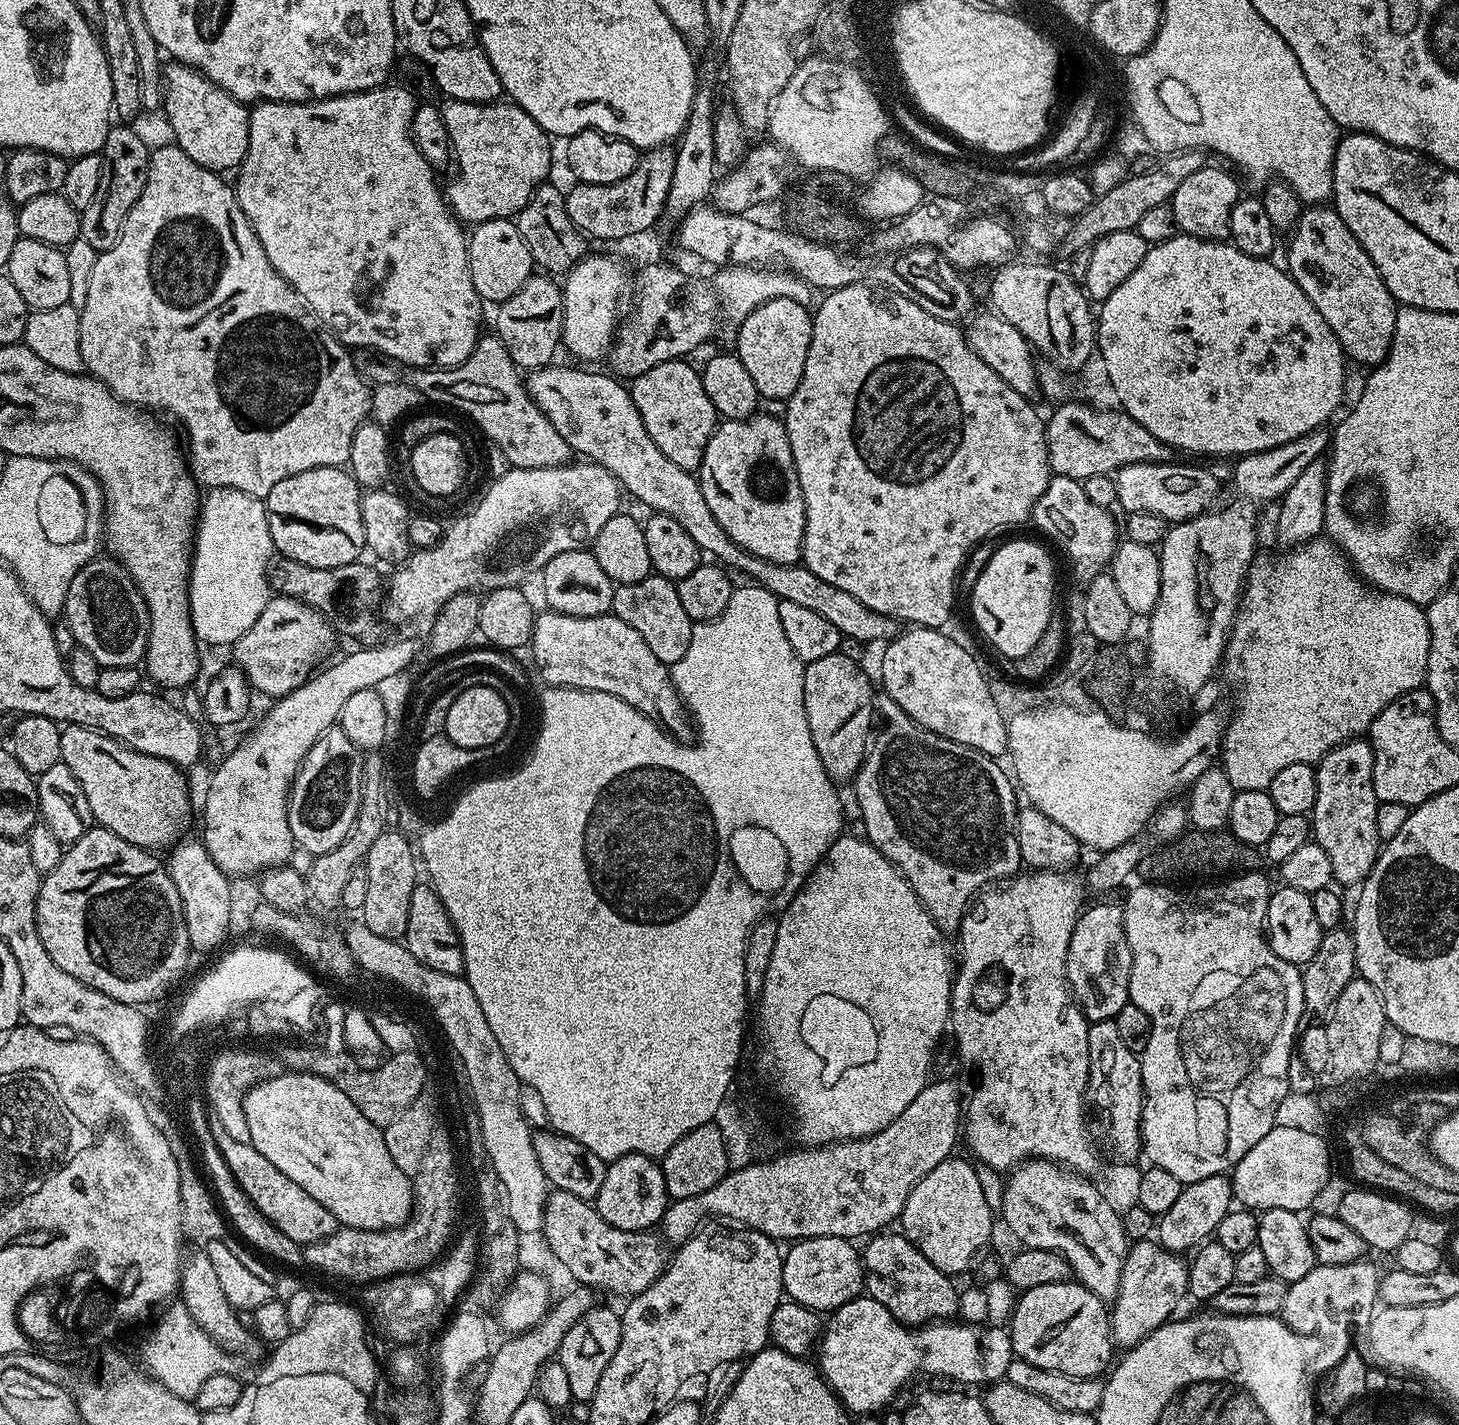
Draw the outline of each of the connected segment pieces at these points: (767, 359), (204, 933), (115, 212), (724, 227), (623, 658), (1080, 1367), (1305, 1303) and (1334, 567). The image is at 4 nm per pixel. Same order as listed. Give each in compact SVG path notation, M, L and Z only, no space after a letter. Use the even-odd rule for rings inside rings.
M774 298L758 306L738 324L734 354L746 366L758 394L765 401L787 402L802 382L806 353L810 350L813 313L788 298Z
M203 839L179 841L167 853L166 867L170 878L174 878L174 886L178 886L178 894L184 903L188 937L193 949L198 953L212 952L228 936L228 927L232 924L232 888L229 877L210 858Z
M109 127L108 133L106 134L106 142L102 149L104 158L102 182L98 185L98 194L94 194L94 202L90 202L90 206L86 206L86 210L80 214L79 237L88 242L96 253L110 250L110 246L114 246L114 242L118 242L118 238L122 234L122 226L126 222L126 218L130 214L134 202L138 202L138 198L142 194L142 186L146 186L148 158L150 155L149 145L144 145L143 138L134 129L116 127Z
M715 206L694 207L679 221L680 244L690 255L697 256L698 259L705 260L708 264L781 269L785 272L792 272L816 290L819 288L831 290L847 284L858 284L861 283L863 277L865 281L891 288L892 291L902 294L902 298L909 298L910 302L921 306L926 314L952 323L960 322L964 316L969 317L975 309L974 296L967 282L960 277L963 275L960 275L959 269L953 267L948 261L939 261L936 269L939 285L946 288L952 296L950 304L942 305L924 294L916 292L914 286L910 286L910 283L904 282L898 274L893 272L891 263L872 264L864 272L859 258L847 256L844 253L847 251L841 250L839 247L831 244L815 244L812 240L799 236L795 230L783 232L780 228L763 228L758 221L751 220L750 217L751 215L739 212L723 212L721 208ZM863 272L864 276L860 276Z
M544 610L537 615L536 624L532 627L532 638L530 641L530 649L532 648L532 656L536 659L536 664L540 667L540 676L548 686L557 688L581 688L582 690L590 690L591 692L601 692L602 694L610 694L614 698L618 698L622 702L626 702L630 706L634 706L634 710L638 710L646 718L650 718L659 728L663 728L673 740L688 742L693 739L694 725L685 709L684 700L678 694L676 683L672 680L672 673L669 665L658 662L658 658L650 651L650 646L646 646L646 641L638 635L638 630L634 630L631 626L626 626L626 622L622 622L622 618L614 615L607 616L567 616L561 612L553 612Z
M1079 1282L1034 1286L1018 1298L1010 1327L1015 1359L1078 1378L1100 1378L1109 1371L1114 1341L1105 1301Z
M1368 1258L1345 1264L1317 1264L1300 1281L1288 1284L1286 1302L1282 1302L1278 1315L1284 1323L1300 1333L1313 1331L1312 1312L1316 1316L1328 1316L1333 1312L1336 1316L1345 1316L1354 1327L1367 1329L1378 1308L1381 1275L1381 1269L1376 1269Z
M1327 538L1305 540L1303 544L1297 544L1285 552L1288 552L1285 556L1257 555L1248 565L1248 578L1244 582L1240 606L1236 610L1232 630L1224 646L1222 676L1224 672L1225 682L1236 691L1236 713L1231 713L1228 729L1224 731L1222 767L1226 778L1230 778L1230 786L1237 792L1267 790L1270 782L1274 782L1274 777L1285 766L1294 766L1294 762L1315 765L1332 748L1337 748L1347 740L1363 737L1372 727L1372 719L1382 714L1382 710L1386 710L1386 706L1390 706L1394 698L1421 687L1426 680L1426 662L1430 658L1430 626L1427 611L1421 605L1389 592L1379 591L1361 580L1349 564L1348 557L1341 552L1338 545Z

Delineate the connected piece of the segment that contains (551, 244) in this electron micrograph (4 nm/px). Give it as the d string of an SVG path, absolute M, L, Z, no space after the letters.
M545 182L537 188L530 202L526 202L526 206L514 220L530 250L533 265L548 274L567 273L568 269L573 268L586 255L586 237L578 226L574 226L574 222L570 222L570 214L566 214L564 197L565 193L559 192L552 182Z

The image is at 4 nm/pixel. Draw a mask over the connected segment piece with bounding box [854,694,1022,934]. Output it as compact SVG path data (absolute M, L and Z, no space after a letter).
M877 695L874 700L874 708L877 713L884 715L884 720L888 725L884 729L875 733L874 739L868 745L868 755L865 756L860 769L856 771L854 785L856 784L856 804L860 807L860 816L864 819L864 832L869 844L873 844L876 849L888 859L892 865L899 870L908 880L908 885L914 890L916 897L924 903L924 908L934 918L934 922L939 926L941 932L945 934L955 933L960 927L962 918L968 910L969 904L981 890L987 889L995 880L999 882L1007 881L1015 877L1021 871L1022 861L1018 850L1018 838L1016 837L1016 813L1018 803L1018 792L1010 779L1009 773L999 768L997 761L993 757L982 754L970 746L962 746L953 740L942 738L930 730L926 730L918 722L914 722L894 702L889 696Z

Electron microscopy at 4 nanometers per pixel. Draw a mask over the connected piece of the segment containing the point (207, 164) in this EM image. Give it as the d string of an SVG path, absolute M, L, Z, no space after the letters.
M168 62L162 68L162 115L172 127L171 139L198 166L217 174L239 169L250 142L250 108L236 100L222 86L210 82L189 64Z

